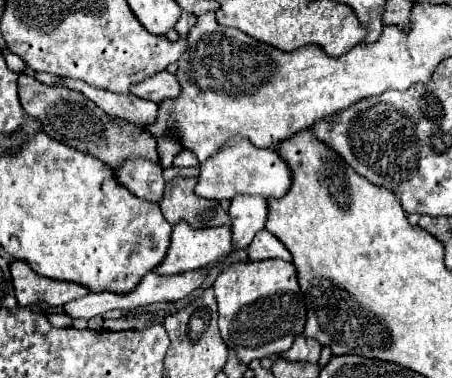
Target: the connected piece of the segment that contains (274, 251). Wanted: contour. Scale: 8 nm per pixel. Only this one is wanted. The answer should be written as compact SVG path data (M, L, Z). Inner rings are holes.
M261 230L251 246L247 248L247 254L249 254L249 260L255 262L255 260L267 260L267 258L283 258L287 262L291 262L291 254L287 252L287 248L267 230Z

